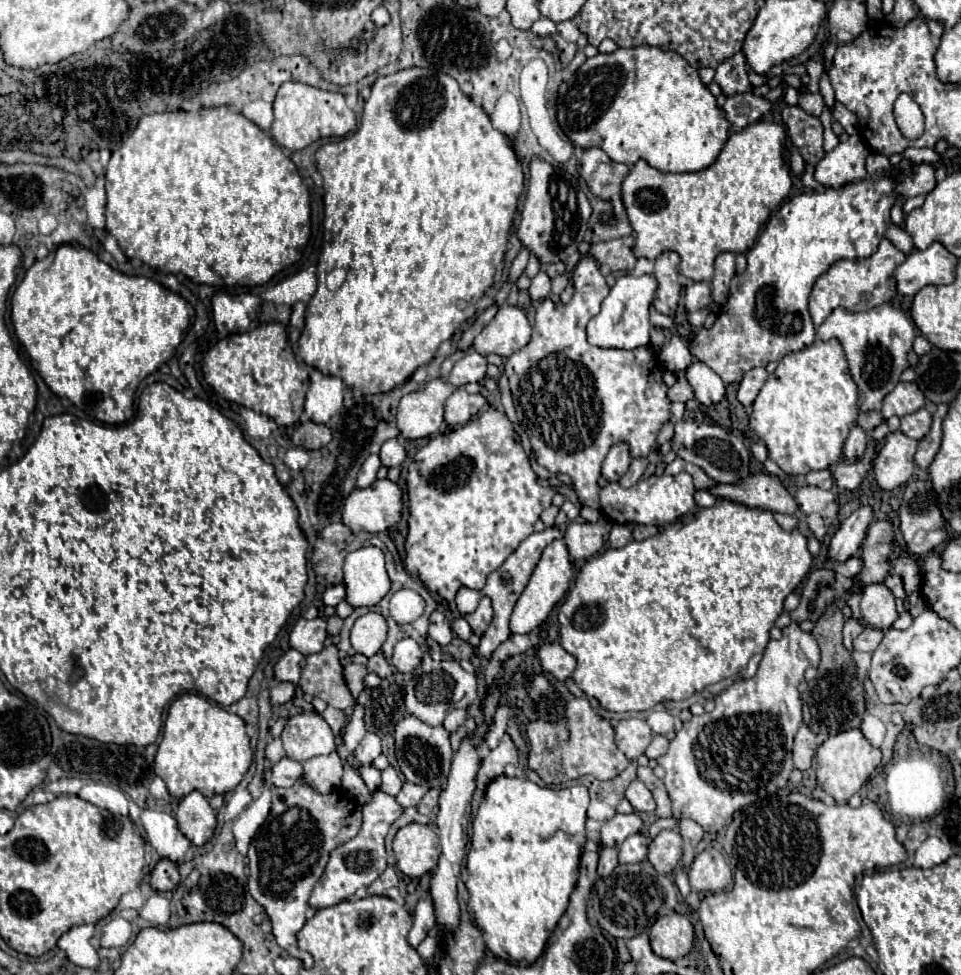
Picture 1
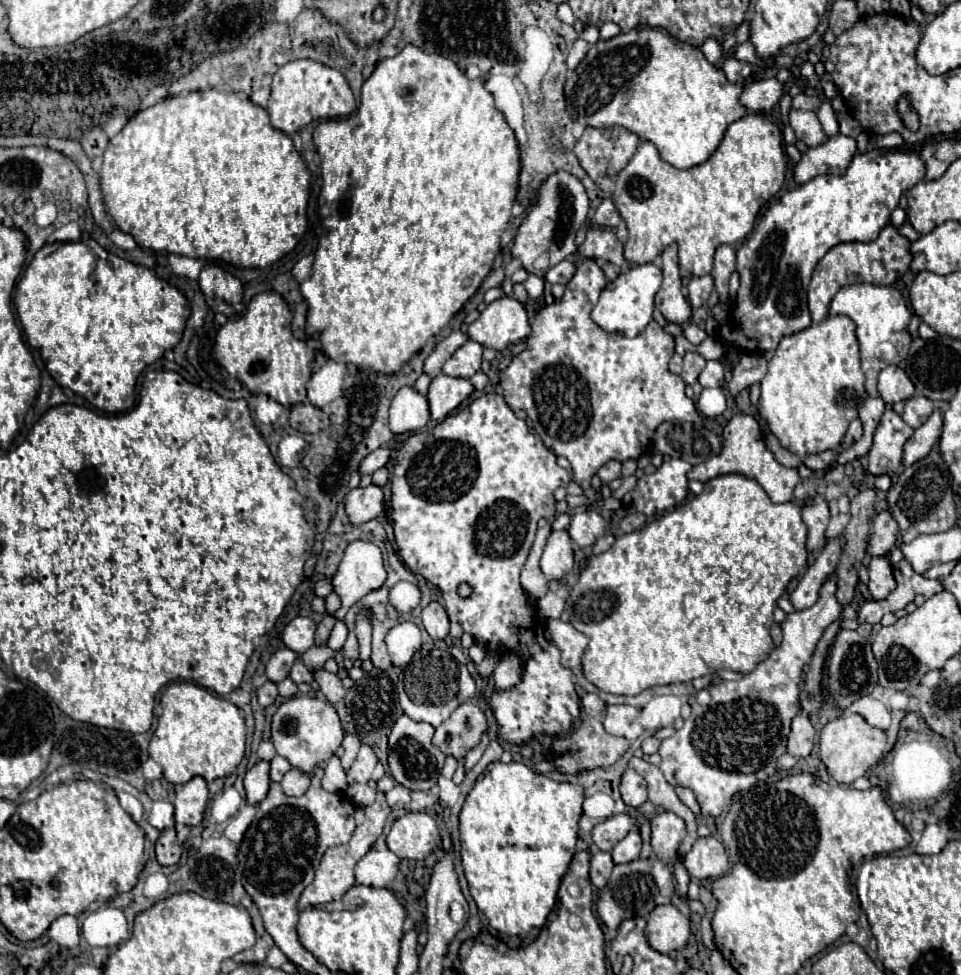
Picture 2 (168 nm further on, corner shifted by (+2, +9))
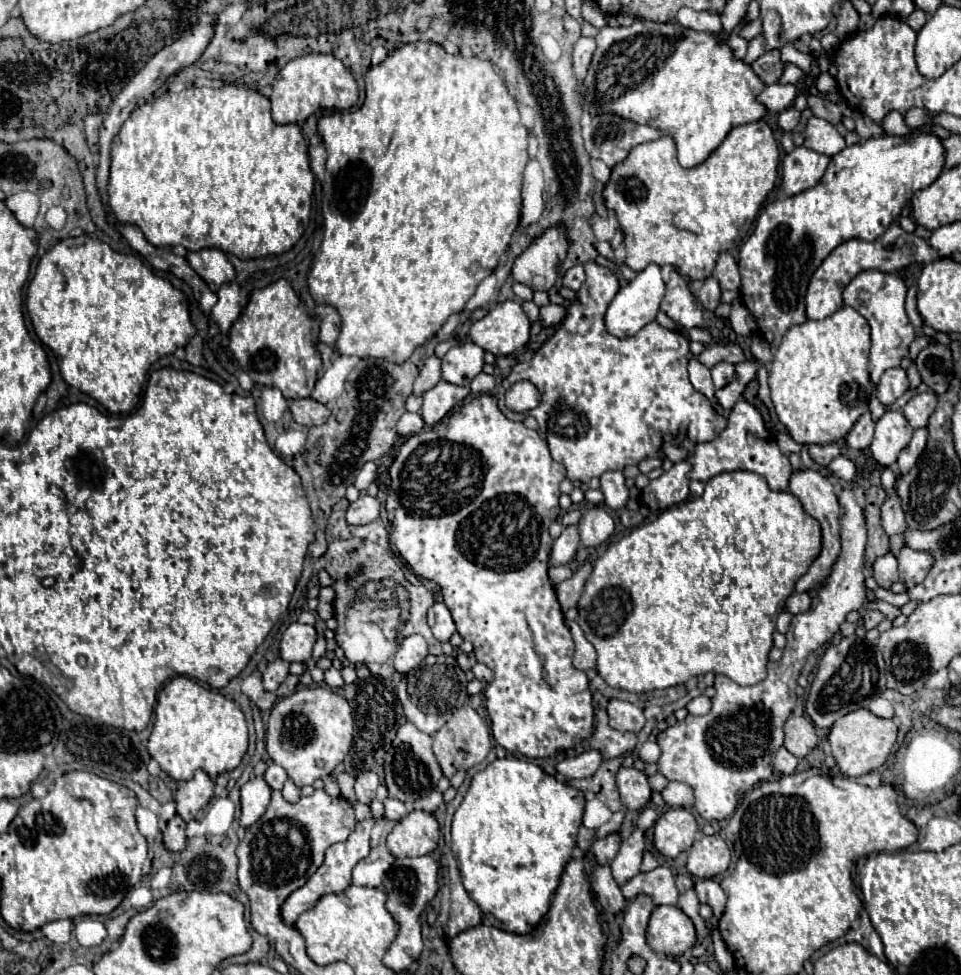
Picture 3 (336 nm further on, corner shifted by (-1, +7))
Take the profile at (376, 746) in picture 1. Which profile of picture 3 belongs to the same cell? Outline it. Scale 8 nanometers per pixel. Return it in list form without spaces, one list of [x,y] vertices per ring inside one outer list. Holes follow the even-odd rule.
[[[361,771],[357,775],[355,781],[355,793],[357,793],[357,801],[361,803],[371,803],[371,799],[375,797],[375,791],[379,787],[379,777],[375,771]]]

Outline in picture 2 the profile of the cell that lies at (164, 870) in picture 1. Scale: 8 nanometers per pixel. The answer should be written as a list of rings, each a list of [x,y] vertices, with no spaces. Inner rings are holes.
[[[168,827],[160,833],[156,841],[156,859],[160,865],[176,865],[182,855],[182,845],[176,843],[174,827]]]

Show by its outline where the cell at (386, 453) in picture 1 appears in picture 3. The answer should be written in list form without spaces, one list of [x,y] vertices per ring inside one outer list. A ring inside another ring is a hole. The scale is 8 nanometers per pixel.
[[[369,461],[369,463],[363,465],[363,469],[359,471],[359,475],[357,475],[357,479],[355,479],[355,487],[361,489],[361,491],[367,489],[367,487],[373,483],[375,475],[377,475],[377,463],[375,463],[375,461]]]

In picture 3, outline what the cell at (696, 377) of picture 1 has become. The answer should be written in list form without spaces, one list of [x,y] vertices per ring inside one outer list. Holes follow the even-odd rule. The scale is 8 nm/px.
[[[719,363],[711,369],[711,377],[713,377],[715,389],[721,389],[723,385],[729,385],[731,379],[735,377],[735,367],[731,363]]]

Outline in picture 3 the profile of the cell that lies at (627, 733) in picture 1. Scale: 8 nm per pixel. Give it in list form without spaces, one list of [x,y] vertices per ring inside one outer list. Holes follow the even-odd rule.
[[[611,699],[607,705],[607,713],[609,713],[609,725],[617,731],[639,733],[645,725],[643,711],[637,705],[627,703],[627,701]]]

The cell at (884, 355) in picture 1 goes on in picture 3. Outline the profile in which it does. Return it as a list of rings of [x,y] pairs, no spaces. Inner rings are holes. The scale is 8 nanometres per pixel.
[[[881,271],[859,273],[843,291],[843,305],[859,311],[871,327],[871,353],[869,353],[869,375],[873,385],[885,369],[899,367],[901,359],[909,357],[909,345],[915,339],[915,329],[905,313],[905,293],[907,287],[899,275],[889,275]]]

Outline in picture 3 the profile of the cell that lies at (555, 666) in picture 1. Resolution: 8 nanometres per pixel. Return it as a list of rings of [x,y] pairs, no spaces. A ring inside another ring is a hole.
[[[565,619],[567,627],[571,629],[571,635],[573,635],[573,641],[575,641],[575,655],[573,655],[573,667],[579,669],[579,671],[589,671],[589,669],[595,669],[595,647],[585,639],[581,627],[575,623],[575,621],[569,621]]]

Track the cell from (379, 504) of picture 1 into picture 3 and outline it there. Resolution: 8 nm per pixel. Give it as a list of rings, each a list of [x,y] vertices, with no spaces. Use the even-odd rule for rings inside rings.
[[[363,493],[357,501],[353,501],[347,509],[347,523],[351,525],[367,525],[379,517],[379,499]]]

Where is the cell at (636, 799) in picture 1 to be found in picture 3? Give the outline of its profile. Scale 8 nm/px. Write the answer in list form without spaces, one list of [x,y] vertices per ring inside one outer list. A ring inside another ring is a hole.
[[[621,767],[617,773],[617,787],[621,801],[629,811],[641,811],[651,801],[651,789],[643,771]]]

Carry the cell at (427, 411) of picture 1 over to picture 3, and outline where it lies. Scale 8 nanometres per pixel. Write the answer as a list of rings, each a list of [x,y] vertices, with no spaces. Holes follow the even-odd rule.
[[[405,411],[397,421],[397,433],[403,437],[409,437],[409,435],[423,431],[423,427],[425,427],[425,423],[423,423],[423,417],[419,413]]]

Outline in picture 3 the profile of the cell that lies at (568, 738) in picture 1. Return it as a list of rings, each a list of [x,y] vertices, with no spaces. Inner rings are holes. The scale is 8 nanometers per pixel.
[[[597,709],[595,711],[595,731],[589,739],[591,749],[597,749],[605,761],[621,757],[635,749],[637,735],[635,733],[621,733],[609,727],[607,723],[607,711]]]

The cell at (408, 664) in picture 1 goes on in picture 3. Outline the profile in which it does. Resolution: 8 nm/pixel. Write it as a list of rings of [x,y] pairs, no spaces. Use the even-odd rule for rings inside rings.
[[[409,635],[401,641],[399,651],[395,655],[395,669],[399,673],[407,673],[409,669],[419,667],[419,663],[427,657],[427,643],[421,635]]]

